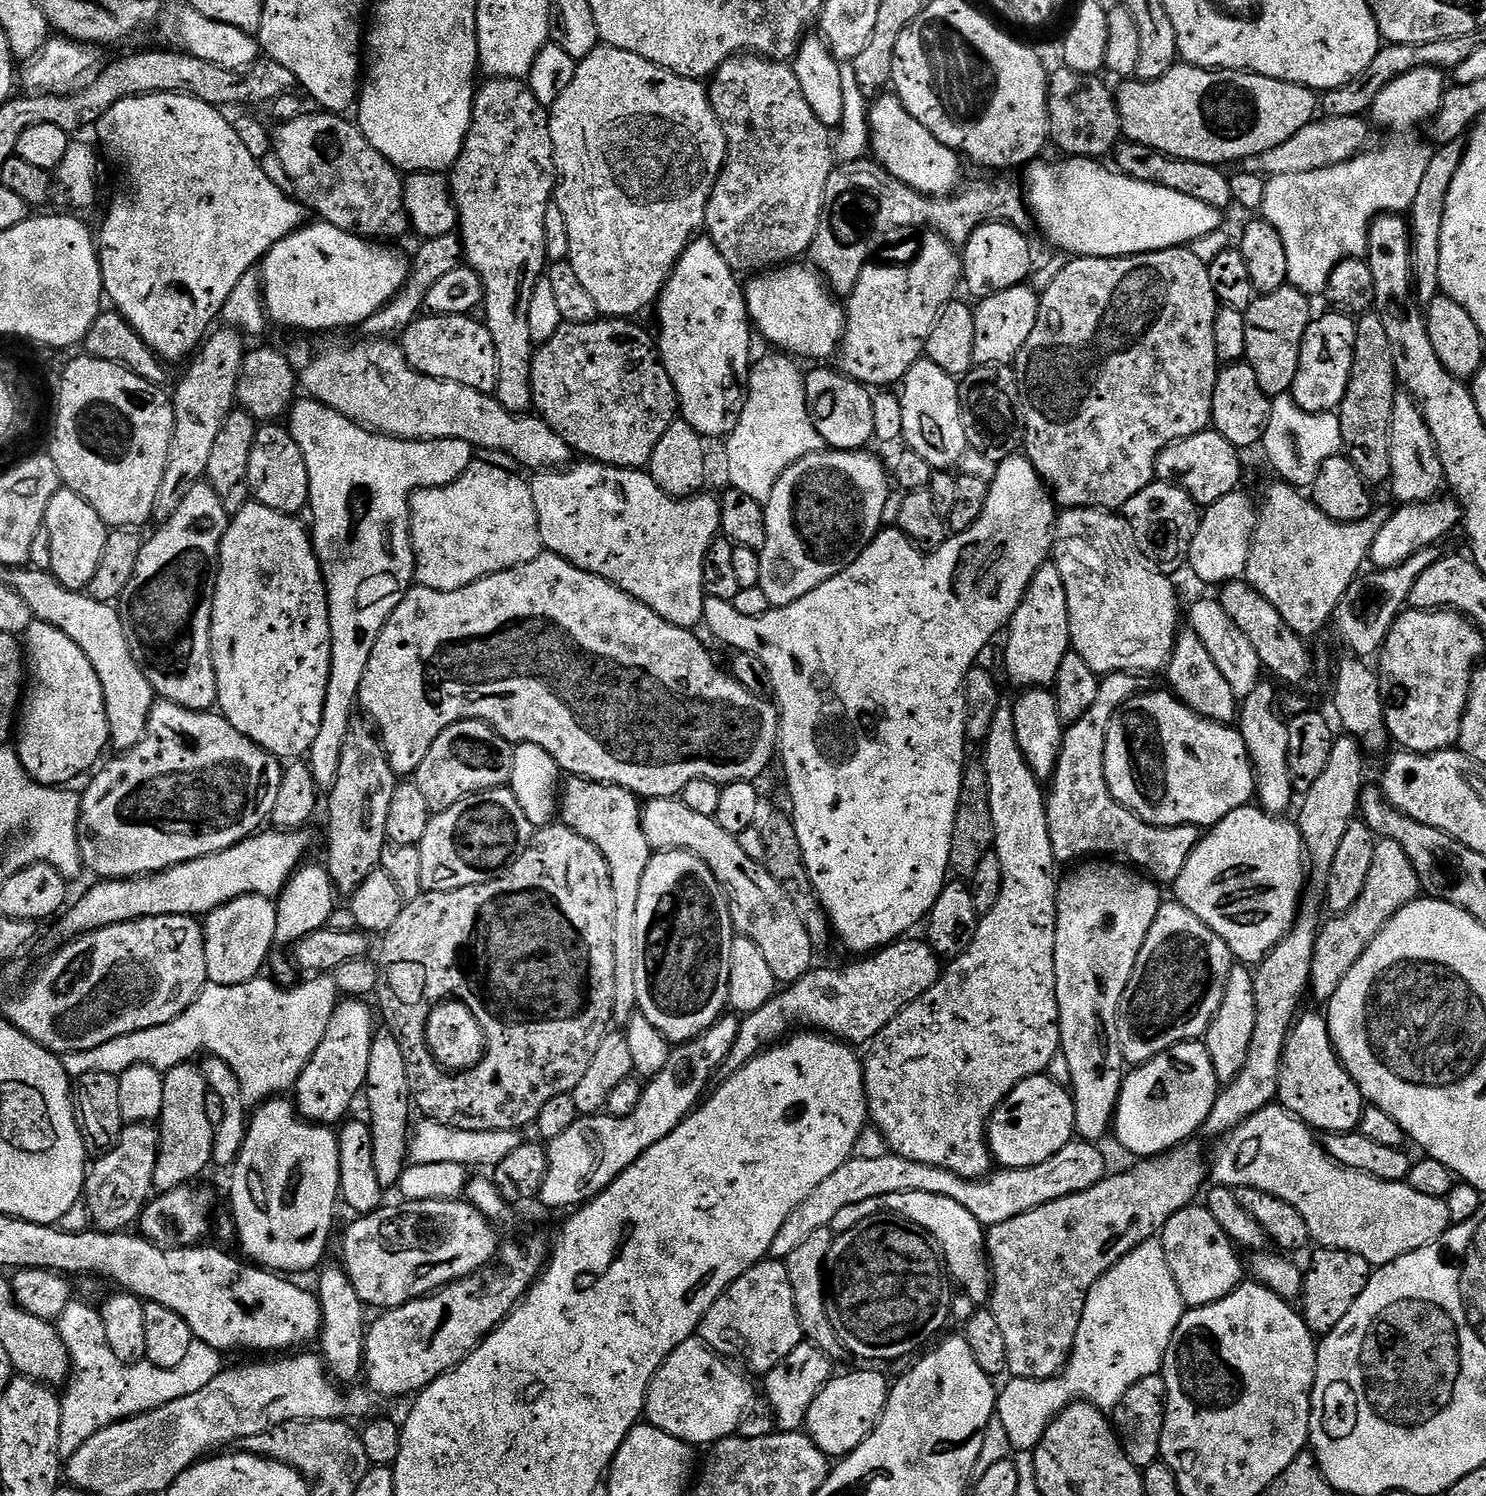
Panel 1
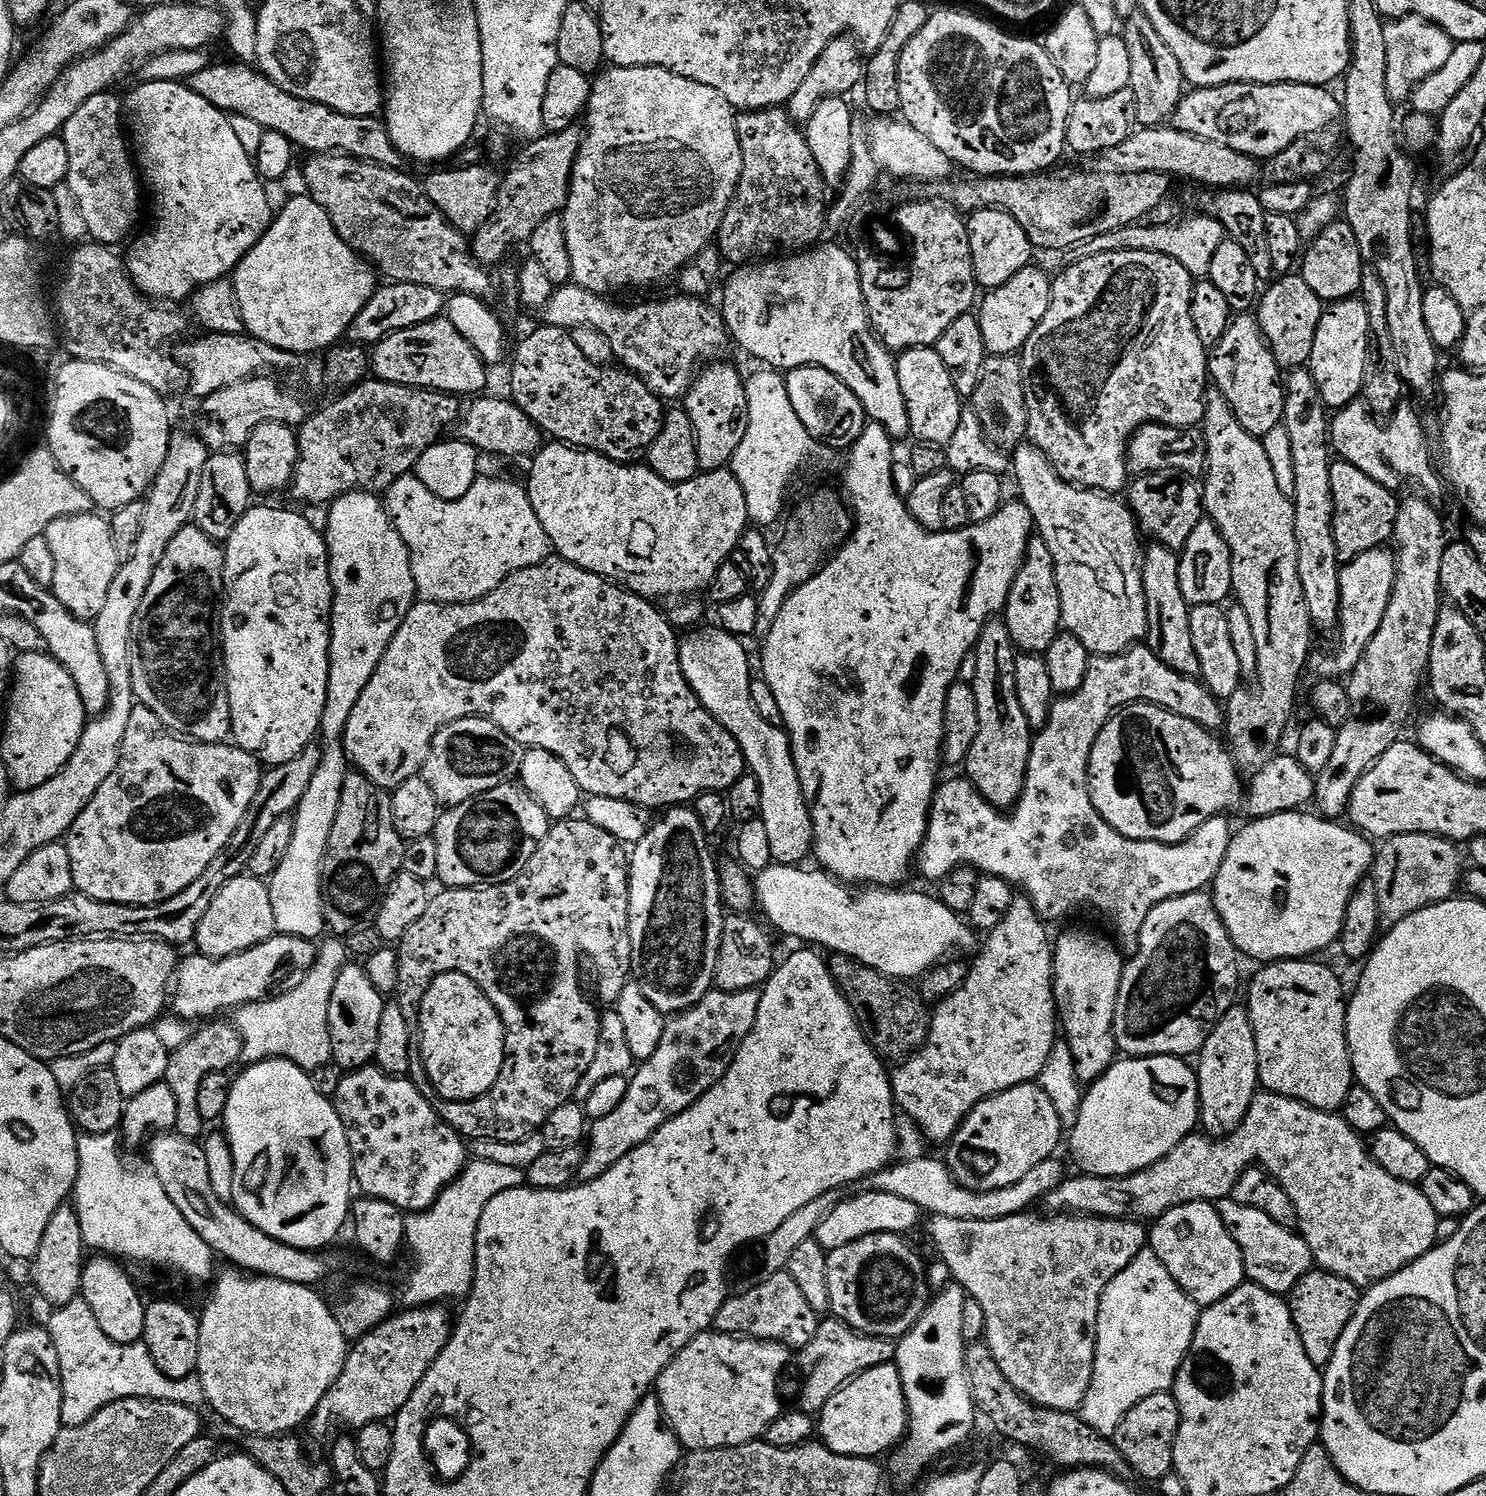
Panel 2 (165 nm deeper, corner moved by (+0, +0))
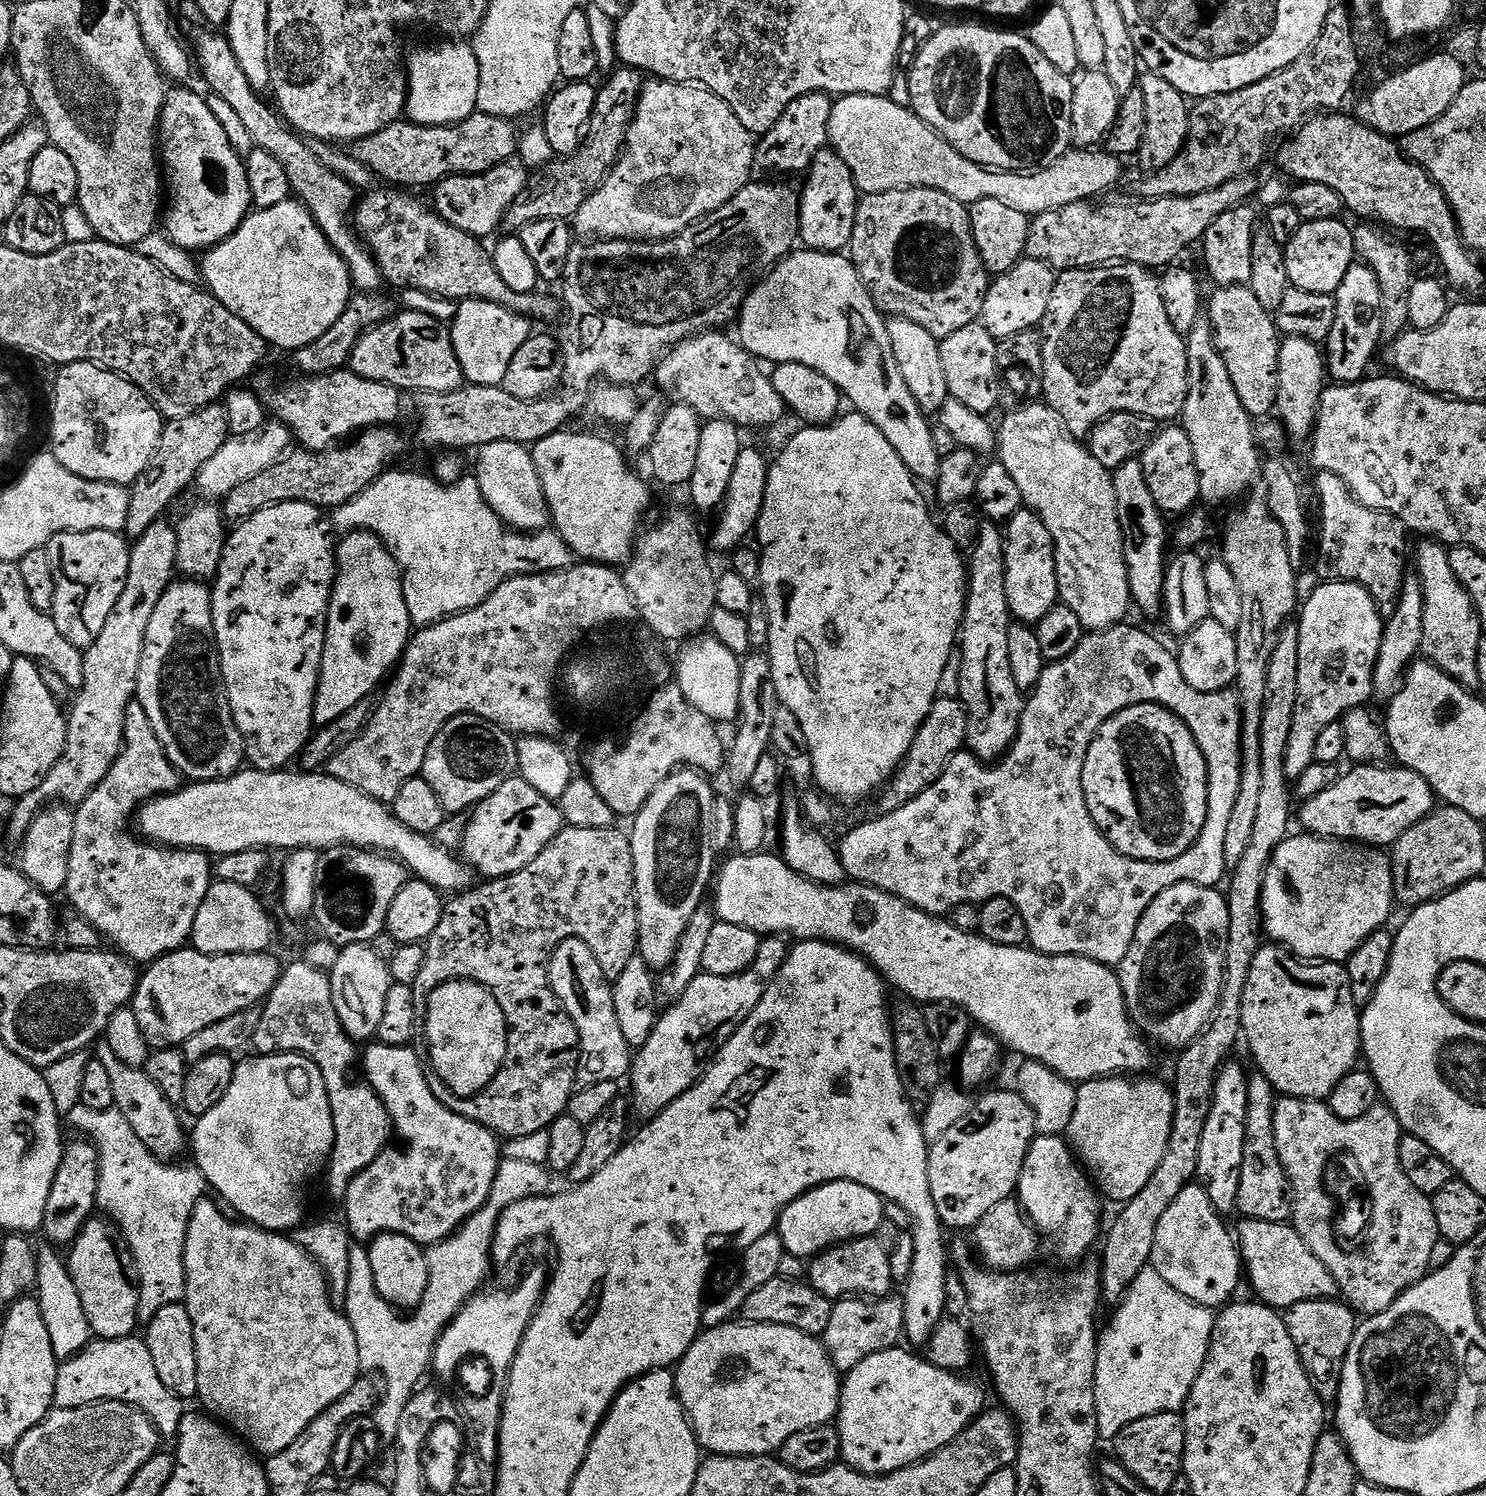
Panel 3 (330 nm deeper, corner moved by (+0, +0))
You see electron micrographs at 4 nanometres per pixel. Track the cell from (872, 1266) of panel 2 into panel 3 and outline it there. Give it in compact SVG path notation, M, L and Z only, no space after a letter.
M879 1239L849 1240L846 1244L821 1252L811 1261L806 1276L814 1290L821 1292L830 1301L845 1298L879 1298L893 1291L892 1257L889 1249L879 1244Z

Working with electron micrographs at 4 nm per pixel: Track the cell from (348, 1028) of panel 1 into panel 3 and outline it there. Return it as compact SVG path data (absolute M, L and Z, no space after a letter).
M345 944L340 948L338 962L330 970L338 1022L342 1022L351 1040L357 1042L376 1040L376 1031L386 1007L386 994L390 994L390 986L394 983L388 960L380 957L374 949L372 944Z

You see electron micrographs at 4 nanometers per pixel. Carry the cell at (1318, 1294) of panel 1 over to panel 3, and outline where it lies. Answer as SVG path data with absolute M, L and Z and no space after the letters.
M1339 1299L1307 1300L1290 1306L1283 1313L1283 1318L1286 1330L1290 1330L1290 1338L1294 1338L1302 1366L1314 1386L1314 1394L1318 1394L1318 1398L1326 1406L1335 1405L1342 1386L1346 1354L1350 1350L1350 1342L1354 1342L1357 1313Z

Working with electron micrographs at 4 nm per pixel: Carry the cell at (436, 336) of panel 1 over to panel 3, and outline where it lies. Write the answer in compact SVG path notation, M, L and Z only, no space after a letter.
M402 312L401 316L399 313L386 323L379 324L356 341L350 361L351 371L367 380L399 388L405 393L446 394L465 387L466 379L459 365L458 354L455 353L451 331L441 321L424 313Z

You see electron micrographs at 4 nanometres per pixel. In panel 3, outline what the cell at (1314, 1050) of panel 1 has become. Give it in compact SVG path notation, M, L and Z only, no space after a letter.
M1264 946L1254 958L1254 966L1250 966L1246 994L1242 994L1242 1036L1246 1044L1248 1040L1253 1062L1260 1067L1257 1068L1259 1075L1266 1077L1281 1097L1327 1101L1334 1086L1354 1071L1356 1059L1361 1059L1361 1015L1361 1009L1354 1002L1354 990L1350 990L1350 978L1344 964L1305 962L1283 946Z

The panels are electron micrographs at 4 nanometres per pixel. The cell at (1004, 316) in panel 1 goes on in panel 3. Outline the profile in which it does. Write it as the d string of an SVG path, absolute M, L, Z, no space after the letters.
M1027 258L1015 264L1009 272L999 273L989 283L979 323L984 324L986 330L990 330L990 334L998 342L1014 334L1033 331L1037 326L1043 325L1044 315L1050 306L1050 298L1056 285L1056 277L1057 273L1048 265Z

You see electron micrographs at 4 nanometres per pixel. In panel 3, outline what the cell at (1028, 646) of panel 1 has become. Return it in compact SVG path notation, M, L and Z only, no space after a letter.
M1025 506L1006 521L1003 529L1006 602L1013 621L1021 624L1037 624L1060 599L1058 574L1056 573L1056 543L1046 530L1046 522L1037 512Z

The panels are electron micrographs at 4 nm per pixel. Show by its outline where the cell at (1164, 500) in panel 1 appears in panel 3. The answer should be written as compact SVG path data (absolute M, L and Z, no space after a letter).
M1164 426L1160 433L1153 435L1140 455L1140 465L1150 485L1150 494L1158 510L1165 517L1183 518L1201 503L1198 462L1194 462L1194 446L1190 446L1190 434L1182 426Z

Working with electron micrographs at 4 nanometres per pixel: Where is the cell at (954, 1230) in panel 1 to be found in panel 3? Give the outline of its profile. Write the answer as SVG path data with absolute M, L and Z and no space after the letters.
M835 1180L812 1188L790 1202L780 1215L778 1231L787 1255L815 1258L837 1244L875 1237L880 1224L884 1223L884 1200L881 1196L874 1194L874 1190L866 1190L866 1186L858 1186L858 1182Z

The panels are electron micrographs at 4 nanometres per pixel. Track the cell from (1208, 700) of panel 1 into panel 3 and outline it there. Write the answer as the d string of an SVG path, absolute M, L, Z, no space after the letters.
M1131 460L1112 472L1114 482L1114 498L1118 506L1118 522L1122 526L1124 539L1124 557L1128 567L1128 581L1130 594L1135 611L1140 611L1144 616L1159 617L1164 611L1164 580L1168 576L1170 556L1167 556L1168 544L1170 548L1170 528L1167 528L1164 513L1158 510L1154 497L1150 494L1150 485L1146 482L1146 474L1142 471L1139 460Z

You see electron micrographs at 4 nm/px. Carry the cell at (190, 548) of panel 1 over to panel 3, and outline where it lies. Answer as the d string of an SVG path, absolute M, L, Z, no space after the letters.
M180 578L169 584L158 602L150 626L146 628L146 642L142 650L142 666L138 670L136 700L142 706L150 726L162 742L164 753L181 777L188 782L218 782L230 778L245 767L244 739L232 717L228 691L220 669L220 652L216 649L216 627L212 613L212 590L207 583Z

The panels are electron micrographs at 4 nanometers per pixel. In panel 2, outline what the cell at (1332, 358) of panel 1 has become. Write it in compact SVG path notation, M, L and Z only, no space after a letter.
M1338 300L1329 303L1314 334L1314 350L1310 350L1307 369L1311 372L1329 409L1339 410L1353 403L1363 393L1366 374L1366 346L1370 336L1370 318L1363 300Z

